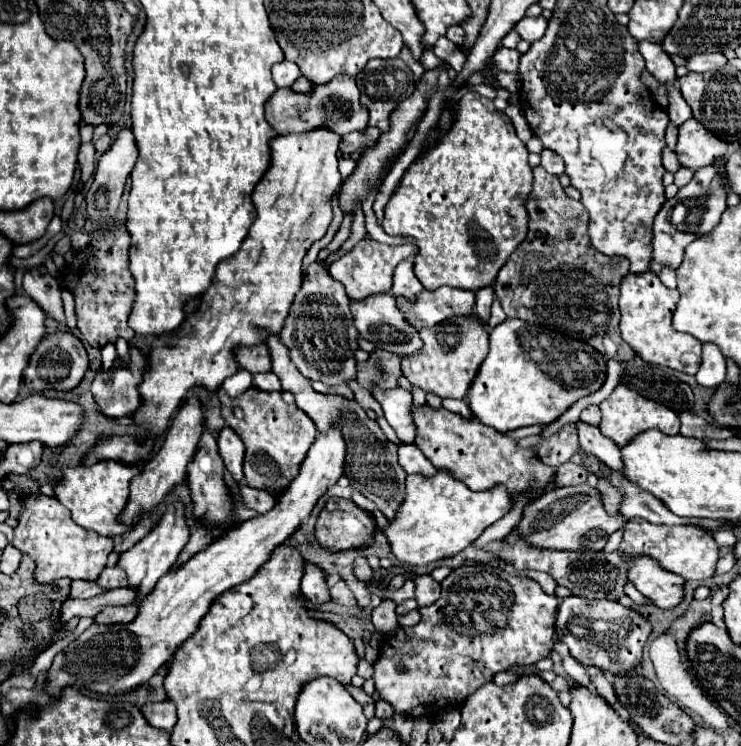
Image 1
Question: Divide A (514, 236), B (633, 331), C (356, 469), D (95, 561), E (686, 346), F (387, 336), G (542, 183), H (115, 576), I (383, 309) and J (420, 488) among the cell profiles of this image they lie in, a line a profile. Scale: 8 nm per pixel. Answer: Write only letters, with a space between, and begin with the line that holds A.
A
B E
C
D
F I
G
H
J

